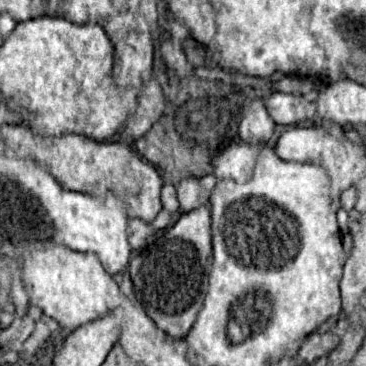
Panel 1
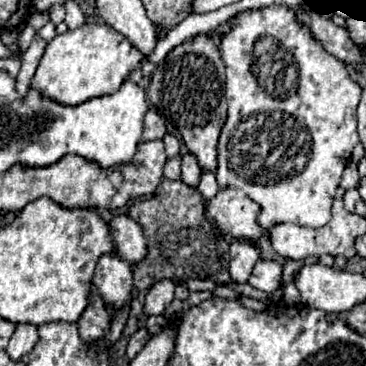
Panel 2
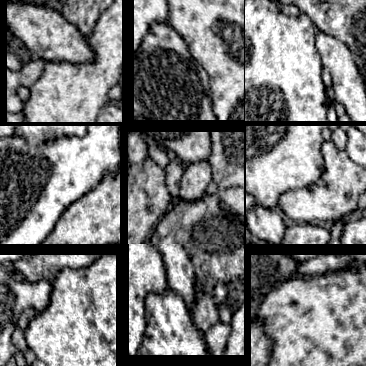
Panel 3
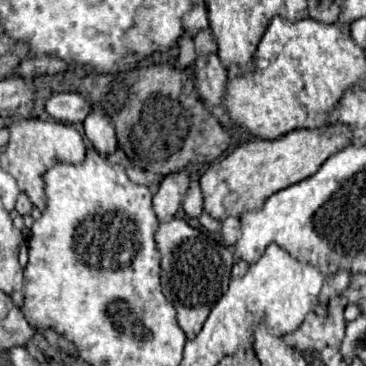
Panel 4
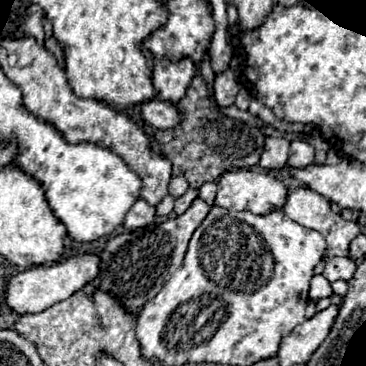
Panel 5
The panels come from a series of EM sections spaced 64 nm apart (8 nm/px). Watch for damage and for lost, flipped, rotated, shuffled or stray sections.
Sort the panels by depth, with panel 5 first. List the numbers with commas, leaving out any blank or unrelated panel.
5, 2, 1, 3, 4

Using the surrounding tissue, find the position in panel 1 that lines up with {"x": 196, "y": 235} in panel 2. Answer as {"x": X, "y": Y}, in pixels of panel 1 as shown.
{"x": 204, "y": 134}

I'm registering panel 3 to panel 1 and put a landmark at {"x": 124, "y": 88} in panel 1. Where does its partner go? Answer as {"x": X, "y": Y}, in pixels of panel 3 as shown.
{"x": 150, "y": 280}

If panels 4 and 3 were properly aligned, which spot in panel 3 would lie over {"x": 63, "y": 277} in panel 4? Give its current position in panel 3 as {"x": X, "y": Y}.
{"x": 288, "y": 70}

